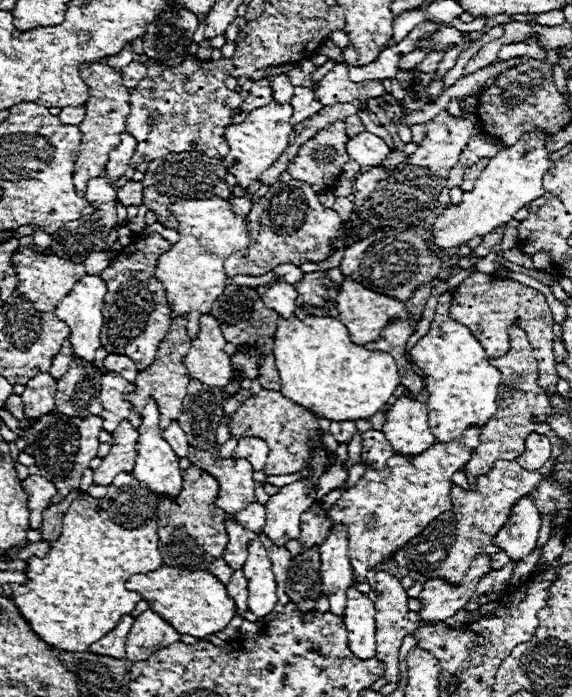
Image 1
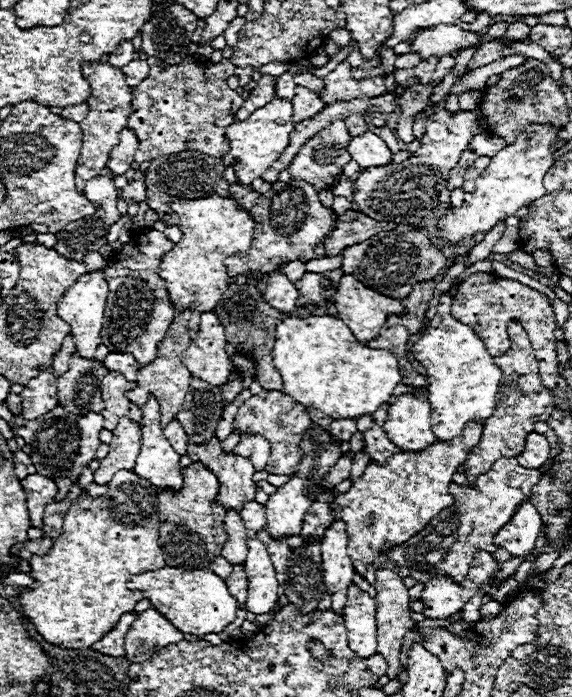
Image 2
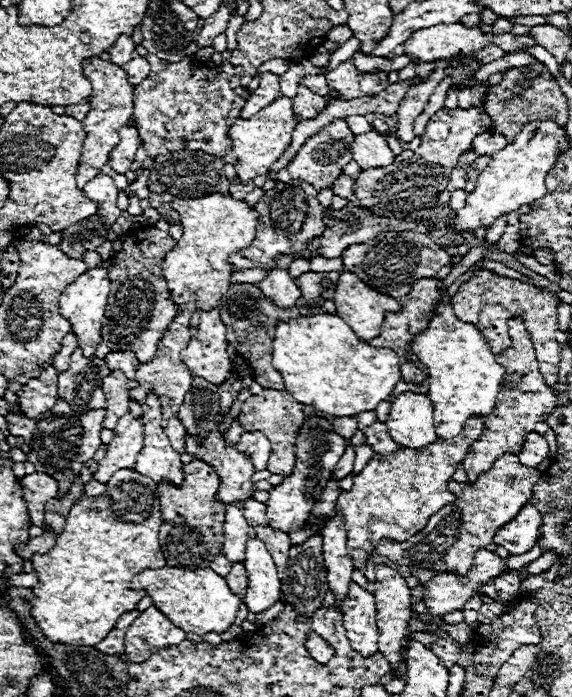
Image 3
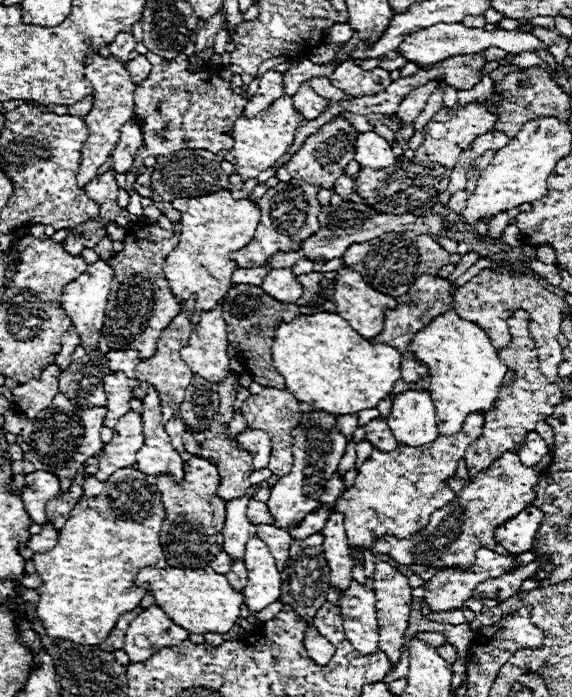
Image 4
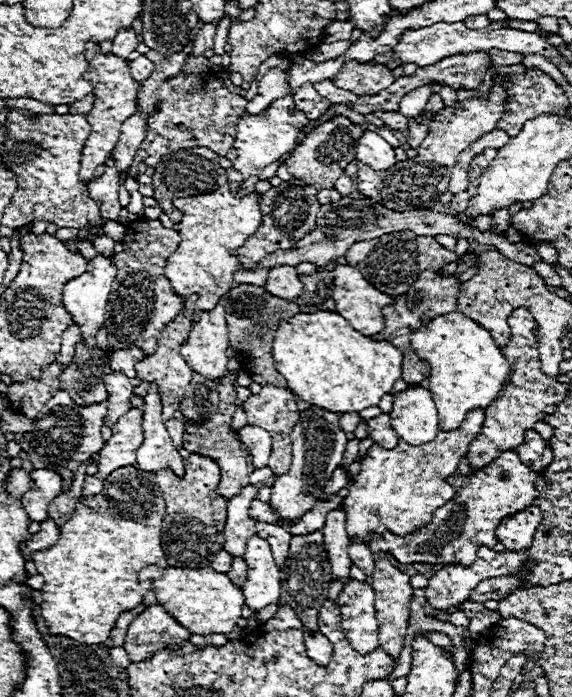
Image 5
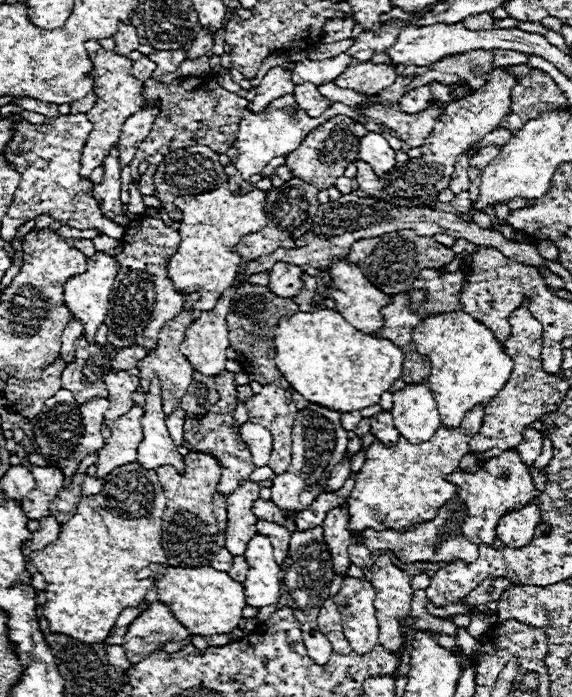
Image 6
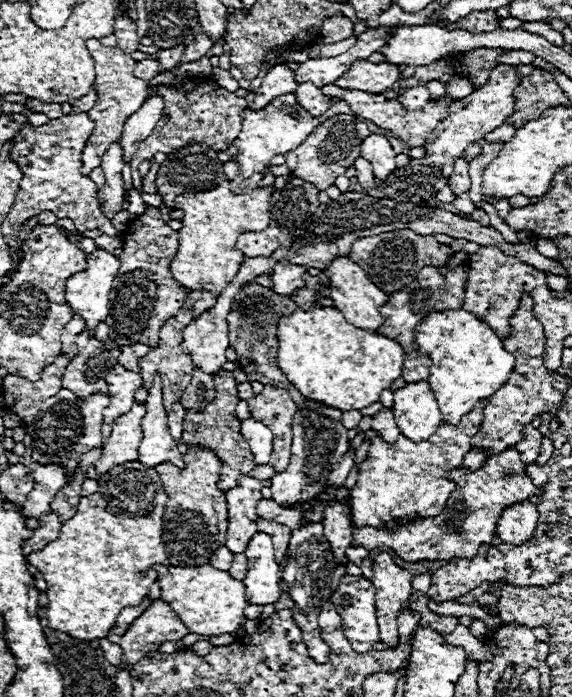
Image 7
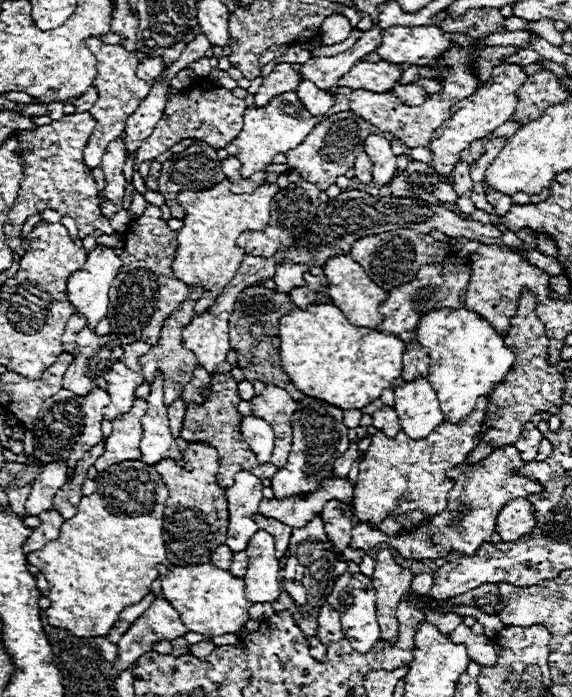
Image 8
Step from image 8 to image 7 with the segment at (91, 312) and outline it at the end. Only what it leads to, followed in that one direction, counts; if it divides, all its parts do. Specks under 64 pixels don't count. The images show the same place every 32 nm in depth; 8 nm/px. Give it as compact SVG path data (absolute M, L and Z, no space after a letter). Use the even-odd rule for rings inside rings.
M96 250L88 256L86 270L78 272L76 276L70 276L70 280L66 282L66 304L74 310L74 314L82 316L90 336L94 336L96 326L102 320L106 320L106 316L108 316L108 294L110 294L116 274L118 274L118 268L120 268L120 260L114 254L110 254L106 250Z

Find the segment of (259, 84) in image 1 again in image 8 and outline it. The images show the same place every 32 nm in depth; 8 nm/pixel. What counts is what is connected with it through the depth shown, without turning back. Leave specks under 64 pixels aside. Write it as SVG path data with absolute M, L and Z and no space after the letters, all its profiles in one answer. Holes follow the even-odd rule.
M278 64L262 82L260 90L254 94L254 106L262 108L266 106L274 96L280 96L284 92L296 92L300 84L298 72L290 64Z

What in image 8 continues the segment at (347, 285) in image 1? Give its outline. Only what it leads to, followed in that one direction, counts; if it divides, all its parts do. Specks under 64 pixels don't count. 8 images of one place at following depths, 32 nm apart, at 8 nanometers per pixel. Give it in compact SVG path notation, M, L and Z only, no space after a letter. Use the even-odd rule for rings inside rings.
M334 256L326 262L324 274L328 278L328 288L330 288L330 298L336 308L342 310L342 314L350 320L354 326L364 326L376 330L382 324L382 314L378 312L378 306L386 300L386 292L378 288L374 282L370 282L368 274L362 270L360 264L356 264L350 256Z

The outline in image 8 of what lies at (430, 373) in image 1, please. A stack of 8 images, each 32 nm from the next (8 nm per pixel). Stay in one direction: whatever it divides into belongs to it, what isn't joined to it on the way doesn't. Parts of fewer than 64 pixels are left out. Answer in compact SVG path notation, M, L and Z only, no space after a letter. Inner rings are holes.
M466 308L430 312L420 320L414 334L418 344L428 350L432 362L428 382L438 396L444 420L452 424L470 414L478 398L490 396L514 366L514 352L504 346L504 338L484 318Z

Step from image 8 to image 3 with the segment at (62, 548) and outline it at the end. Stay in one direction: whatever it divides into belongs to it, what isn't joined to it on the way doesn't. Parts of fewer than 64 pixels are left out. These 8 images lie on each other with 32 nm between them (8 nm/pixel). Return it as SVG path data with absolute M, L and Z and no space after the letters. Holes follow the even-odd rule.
M134 470L116 472L104 496L80 496L78 502L70 508L66 516L66 526L56 538L54 548L48 554L34 554L30 558L34 572L38 574L38 584L32 588L34 598L28 598L30 614L36 620L42 634L54 644L72 644L72 646L94 646L108 636L116 626L118 618L124 612L136 608L136 604L146 596L142 590L130 590L128 582L132 576L140 574L146 568L164 568L166 560L160 550L158 532L160 532L160 504L158 504L158 486L146 476L138 476Z

